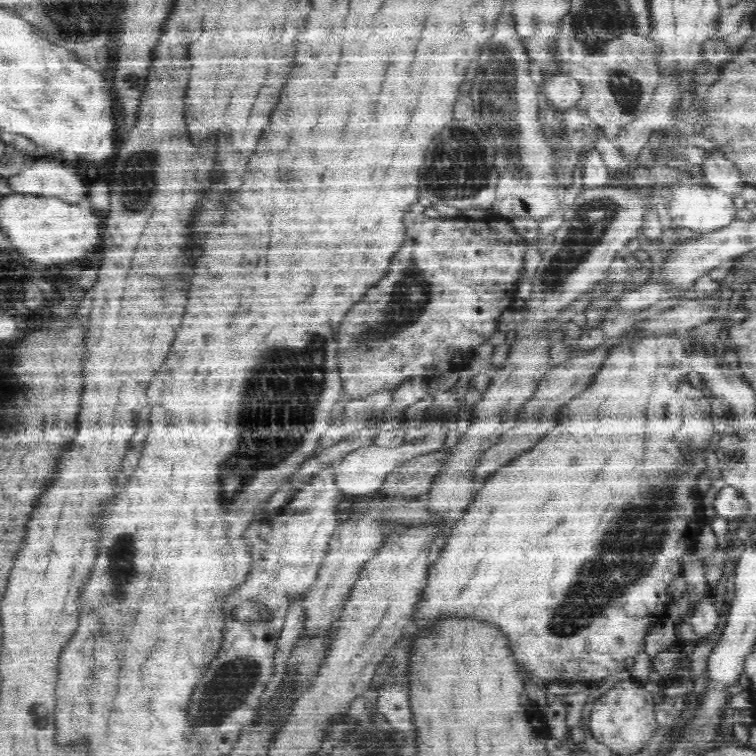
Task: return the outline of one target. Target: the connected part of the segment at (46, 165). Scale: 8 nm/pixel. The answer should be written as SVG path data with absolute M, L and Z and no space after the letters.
M36 160L10 177L8 184L16 193L58 196L68 203L83 204L88 186L78 172L58 160Z

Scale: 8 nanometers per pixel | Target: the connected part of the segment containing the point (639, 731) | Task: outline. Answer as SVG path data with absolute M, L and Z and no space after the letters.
M624 680L604 693L591 709L589 729L593 737L606 744L616 753L638 752L654 736L657 722L654 716L656 697L649 691L636 686L636 681Z

